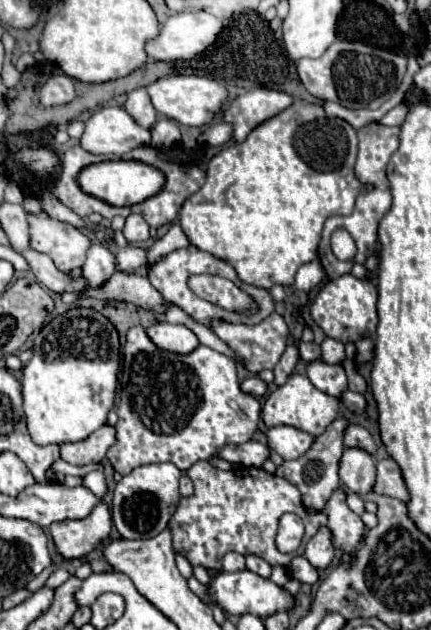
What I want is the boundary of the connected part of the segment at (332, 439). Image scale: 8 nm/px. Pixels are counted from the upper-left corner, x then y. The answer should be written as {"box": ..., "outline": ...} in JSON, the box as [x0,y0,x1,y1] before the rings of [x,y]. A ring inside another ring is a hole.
{"box":[277,416,349,510],"outline":[[[339,416],[337,420],[333,420],[333,424],[329,424],[329,428],[315,438],[315,442],[311,444],[311,448],[299,456],[297,460],[285,460],[279,468],[277,468],[277,476],[289,480],[291,484],[295,484],[303,496],[303,504],[305,506],[313,506],[315,510],[321,510],[325,506],[325,502],[329,500],[329,496],[339,488],[339,460],[343,456],[343,434],[345,428],[349,426],[349,420],[345,416]]]}

